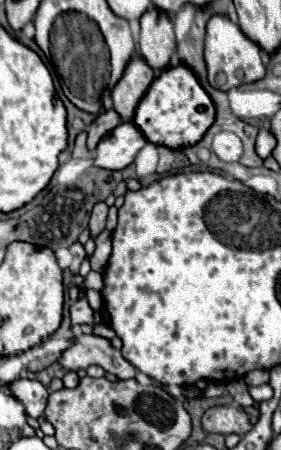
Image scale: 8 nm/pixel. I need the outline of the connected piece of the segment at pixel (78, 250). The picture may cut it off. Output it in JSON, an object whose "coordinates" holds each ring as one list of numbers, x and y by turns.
{"coordinates":[[78,241,70,247,70,251,72,251,72,255,74,255,74,261,72,261,72,265,70,265,70,271,72,273,78,273,78,267,80,267,80,263,84,261,84,257,86,257,86,251,84,251,84,245,80,245]]}

